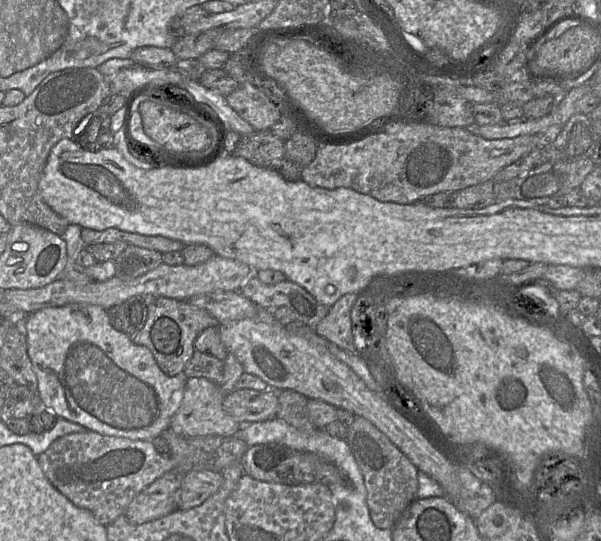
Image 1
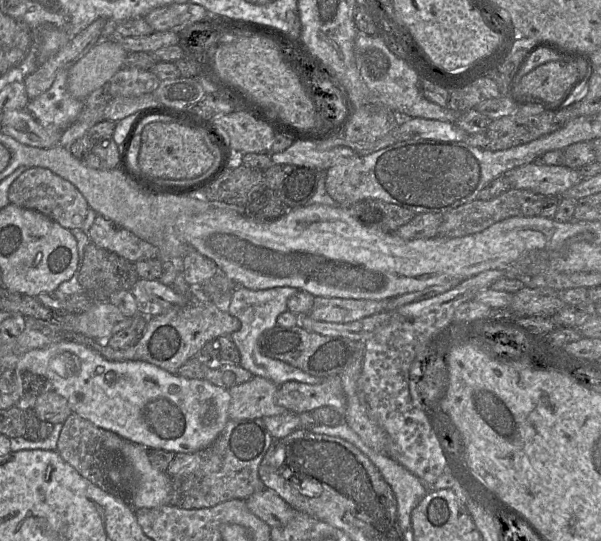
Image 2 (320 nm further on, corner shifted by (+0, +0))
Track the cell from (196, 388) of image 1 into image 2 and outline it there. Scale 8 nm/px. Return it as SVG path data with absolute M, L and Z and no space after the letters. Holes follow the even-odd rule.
M254 376L247 382L229 388L229 419L263 419L289 412L276 403L278 387L268 379Z

